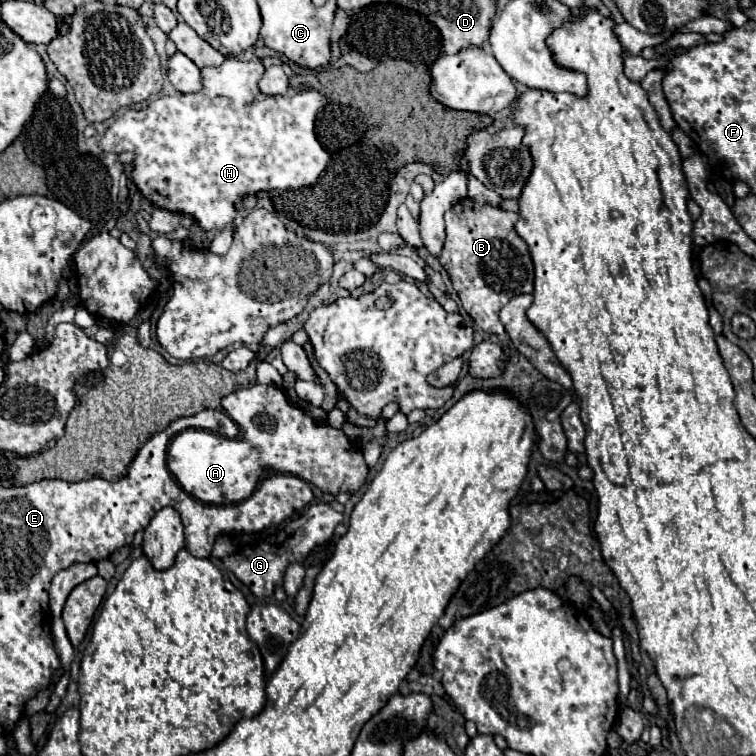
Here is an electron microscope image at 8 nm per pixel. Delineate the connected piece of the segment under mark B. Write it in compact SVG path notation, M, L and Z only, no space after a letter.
M465 197L445 213L445 243L439 263L451 275L463 309L491 335L505 335L499 321L501 307L515 295L533 293L533 261L527 243L515 233L517 213L491 205L479 205Z

